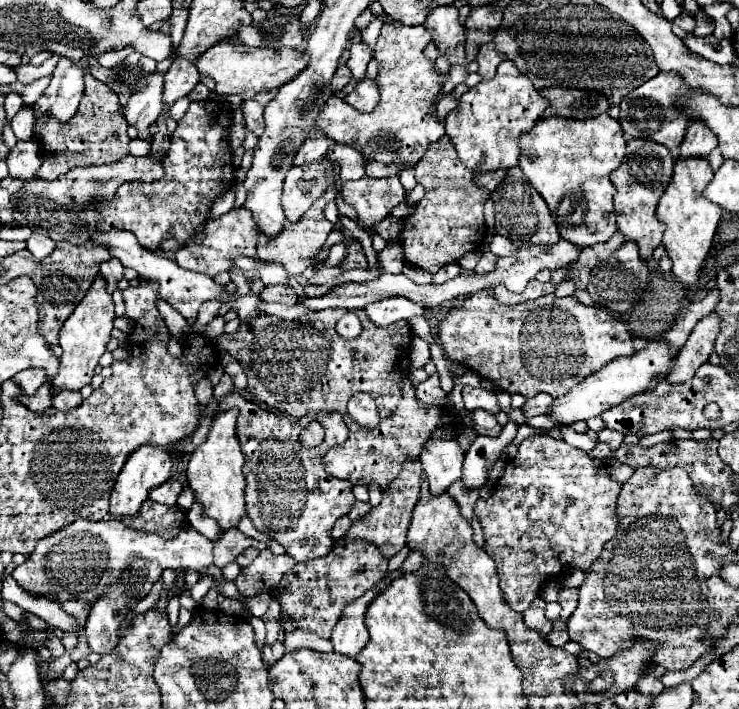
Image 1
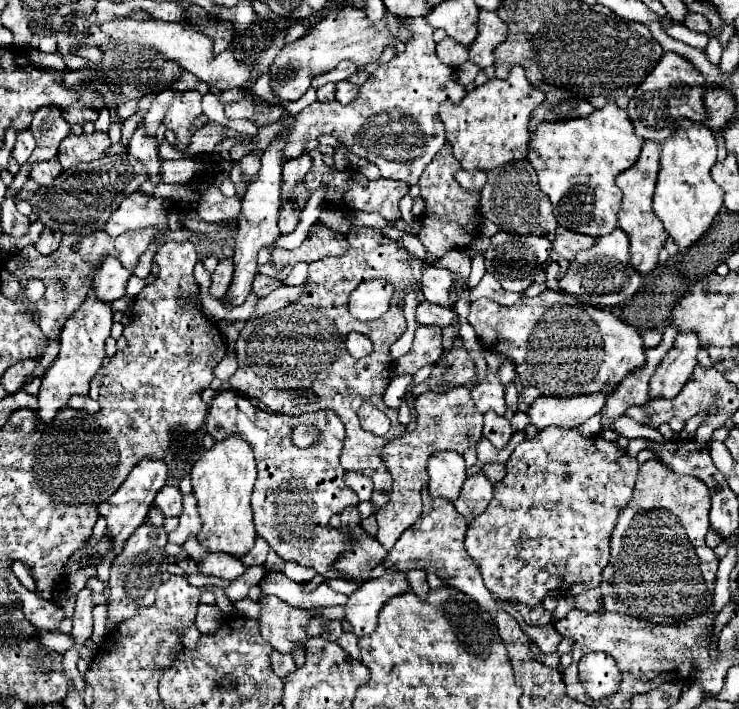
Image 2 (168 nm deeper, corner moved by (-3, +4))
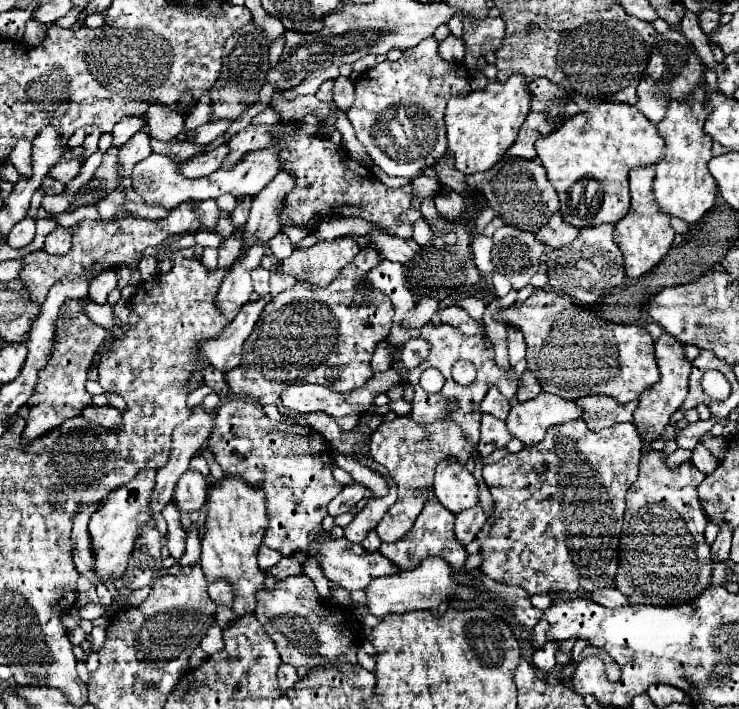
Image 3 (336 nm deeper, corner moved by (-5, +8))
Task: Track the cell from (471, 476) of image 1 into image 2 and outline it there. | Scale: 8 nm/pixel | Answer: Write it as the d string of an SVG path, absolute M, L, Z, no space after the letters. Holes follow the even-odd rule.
M480 469L474 475L466 477L460 497L454 501L454 507L458 509L460 515L464 515L468 523L472 523L474 517L478 517L488 507L490 499L492 499L492 483Z

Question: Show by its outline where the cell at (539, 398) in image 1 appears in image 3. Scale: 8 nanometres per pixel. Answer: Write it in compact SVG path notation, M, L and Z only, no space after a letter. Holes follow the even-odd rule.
M524 371L524 373L522 373L522 379L520 379L518 393L516 393L518 401L528 401L528 399L532 399L532 397L536 397L536 395L540 395L540 393L542 393L542 387L540 387L540 383L536 381L536 377L534 377L530 371Z

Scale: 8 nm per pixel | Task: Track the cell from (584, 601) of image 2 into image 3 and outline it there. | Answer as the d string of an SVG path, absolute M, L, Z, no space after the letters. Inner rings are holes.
M616 587L594 591L592 593L592 601L596 601L602 607L624 607L624 605L630 605L628 597L624 593L620 593Z

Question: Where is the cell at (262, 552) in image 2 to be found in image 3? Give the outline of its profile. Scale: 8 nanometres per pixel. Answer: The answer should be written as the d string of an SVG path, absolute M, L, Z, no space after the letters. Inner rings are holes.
M262 545L260 551L258 551L258 565L260 565L262 571L268 571L268 569L274 567L280 559L282 559L282 555L280 555L278 551L274 551L274 549L268 549L266 545Z

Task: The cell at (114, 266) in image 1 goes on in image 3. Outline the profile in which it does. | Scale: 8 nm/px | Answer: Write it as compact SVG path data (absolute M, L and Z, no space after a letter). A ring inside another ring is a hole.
M106 269L102 271L90 285L90 291L88 291L88 297L100 305L106 303L106 297L108 293L116 287L116 271L114 269Z

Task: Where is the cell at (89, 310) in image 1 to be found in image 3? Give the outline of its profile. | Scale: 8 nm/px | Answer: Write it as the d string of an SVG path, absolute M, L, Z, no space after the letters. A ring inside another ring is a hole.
M72 301L70 305L62 307L60 319L56 323L56 333L54 333L54 349L50 353L46 367L38 371L38 383L34 387L32 397L26 401L28 417L22 433L26 441L34 441L36 437L50 433L52 429L62 425L62 421L82 415L82 411L92 405L92 395L86 391L84 383L88 379L90 363L98 347L106 343L108 333L110 333L108 329L92 323L86 317L84 305L78 305L76 301Z

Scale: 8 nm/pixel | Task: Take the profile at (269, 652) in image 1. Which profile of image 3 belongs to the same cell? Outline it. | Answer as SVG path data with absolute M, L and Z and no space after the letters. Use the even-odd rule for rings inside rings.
M280 665L278 669L278 683L280 683L280 689L282 691L288 691L294 687L294 683L298 681L298 675L296 675L296 669L292 665Z

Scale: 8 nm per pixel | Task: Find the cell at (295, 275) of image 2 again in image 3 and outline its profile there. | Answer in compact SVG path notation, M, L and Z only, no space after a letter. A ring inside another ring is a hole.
M274 273L270 277L270 295L278 295L286 289L290 289L294 285L294 275L282 275L282 273Z

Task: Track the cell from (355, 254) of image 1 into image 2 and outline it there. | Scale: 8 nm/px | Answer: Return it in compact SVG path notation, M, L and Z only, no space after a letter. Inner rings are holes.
M352 225L346 233L346 239L348 253L344 253L342 257L324 257L310 263L306 279L308 291L296 303L290 303L288 307L270 313L268 317L246 321L236 341L238 371L228 379L228 383L232 389L244 393L246 397L258 399L258 403L266 411L276 409L276 413L282 415L300 415L302 409L294 403L294 397L298 395L290 393L306 393L310 389L310 393L316 395L312 407L334 409L340 415L346 427L346 441L340 463L346 471L362 473L374 481L372 503L376 509L380 509L384 503L388 503L392 491L392 477L380 453L388 441L402 437L408 431L406 425L398 421L398 411L384 405L382 395L388 387L388 379L392 373L390 347L406 331L406 319L398 311L400 292L406 288L408 282L416 280L410 277L412 273L408 267L406 249L400 249L396 241L384 237L378 229ZM372 277L393 281L392 303L384 317L374 321L356 321L348 313L348 293L356 289L360 282ZM350 331L358 331L374 341L374 351L368 357L354 359L346 351L346 337ZM364 399L370 399L392 421L392 427L384 437L362 431L356 411Z

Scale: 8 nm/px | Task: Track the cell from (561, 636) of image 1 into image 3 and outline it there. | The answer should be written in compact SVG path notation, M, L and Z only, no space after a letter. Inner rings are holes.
M554 641L546 643L542 649L536 649L534 655L532 655L532 665L536 669L540 669L540 671L554 669L554 665L556 665L556 659L554 659L556 649L558 649L558 643L554 643Z

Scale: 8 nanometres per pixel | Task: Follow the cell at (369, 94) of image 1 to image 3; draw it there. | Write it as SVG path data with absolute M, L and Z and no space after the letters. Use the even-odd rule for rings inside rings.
M338 77L334 81L334 103L338 105L340 111L346 111L350 109L350 105L354 105L354 85L348 77Z

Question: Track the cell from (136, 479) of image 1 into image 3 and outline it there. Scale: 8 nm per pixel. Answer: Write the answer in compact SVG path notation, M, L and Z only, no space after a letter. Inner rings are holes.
M154 469L140 471L130 483L112 491L106 497L106 501L102 503L102 507L92 515L90 525L88 525L92 553L94 553L94 567L92 569L94 569L100 583L116 581L126 571L130 553L132 553L134 543L140 535L140 527L142 527L142 523L146 523L150 519L150 495L154 489L154 481L156 481Z

